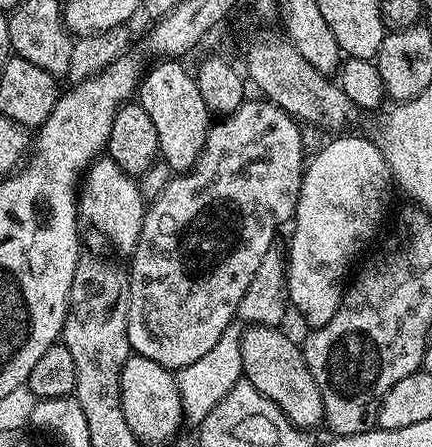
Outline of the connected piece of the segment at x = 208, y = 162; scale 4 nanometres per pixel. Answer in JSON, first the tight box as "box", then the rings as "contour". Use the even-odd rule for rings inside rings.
{"box":[128,99,304,371],"contour":[[[247,99],[242,102],[236,111],[225,114],[221,119],[215,120],[206,132],[206,142],[202,148],[202,154],[198,157],[198,162],[188,173],[179,173],[171,176],[170,182],[160,191],[160,195],[155,201],[149,202],[146,214],[140,227],[140,239],[136,243],[134,252],[129,258],[128,272],[130,274],[130,306],[128,307],[128,343],[131,350],[139,357],[147,357],[156,363],[160,363],[164,368],[177,371],[188,367],[188,363],[196,363],[207,351],[212,351],[220,343],[220,335],[231,328],[235,320],[240,299],[244,299],[244,291],[248,291],[248,283],[252,283],[252,275],[256,275],[256,267],[264,263],[264,255],[275,244],[274,236],[278,233],[278,225],[282,225],[291,220],[296,211],[296,203],[300,195],[302,186],[302,175],[304,172],[304,157],[302,161],[302,133],[299,122],[288,116],[279,105],[273,105],[265,99]],[[190,225],[222,225],[222,229],[238,229],[238,257],[222,257],[222,265],[218,269],[210,269],[206,277],[186,277],[186,269],[182,269],[182,241],[190,241],[190,237],[182,237],[182,229],[190,229]]]}

